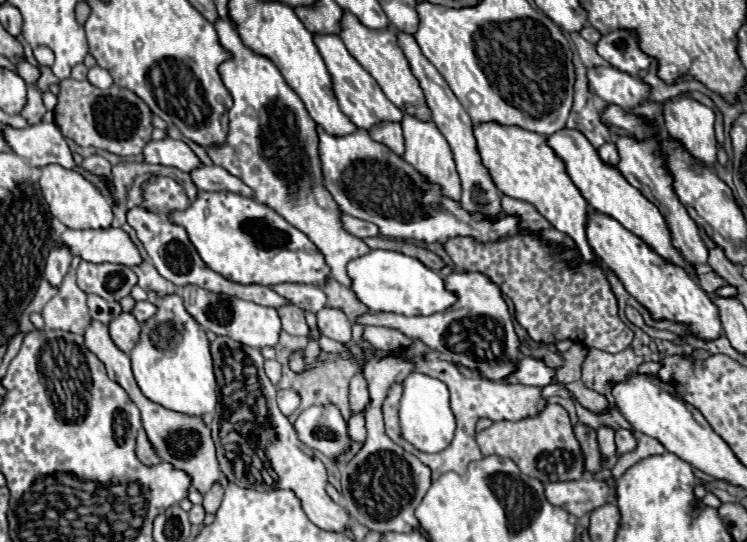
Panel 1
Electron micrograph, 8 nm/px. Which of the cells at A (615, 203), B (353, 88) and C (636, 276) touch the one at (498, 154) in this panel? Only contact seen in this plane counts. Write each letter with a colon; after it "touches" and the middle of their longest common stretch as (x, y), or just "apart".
A: touches (567, 172)
B: apart
C: touches (586, 235)

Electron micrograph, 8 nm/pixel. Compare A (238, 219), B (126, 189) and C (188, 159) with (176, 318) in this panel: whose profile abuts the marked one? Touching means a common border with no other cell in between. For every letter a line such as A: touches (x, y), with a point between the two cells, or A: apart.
A: apart
B: apart
C: apart

